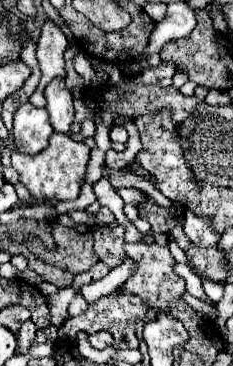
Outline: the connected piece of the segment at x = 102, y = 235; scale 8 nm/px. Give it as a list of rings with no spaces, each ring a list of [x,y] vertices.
[[[121,225],[107,229],[107,227],[93,227],[95,231],[95,253],[99,261],[103,261],[109,269],[125,263],[127,255],[123,251],[123,233]]]

